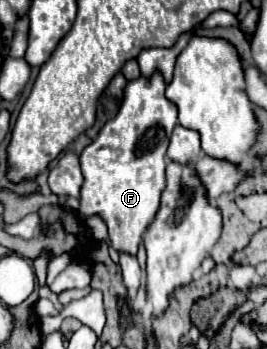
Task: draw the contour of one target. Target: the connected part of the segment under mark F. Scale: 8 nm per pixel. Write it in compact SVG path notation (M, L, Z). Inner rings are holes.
M159 72L151 78L137 78L125 86L123 104L99 136L81 152L83 186L79 196L79 214L83 218L99 216L107 224L111 246L121 254L137 254L145 230L159 210L159 198L165 188L165 152L169 136L177 124L177 110L165 98L165 82Z

